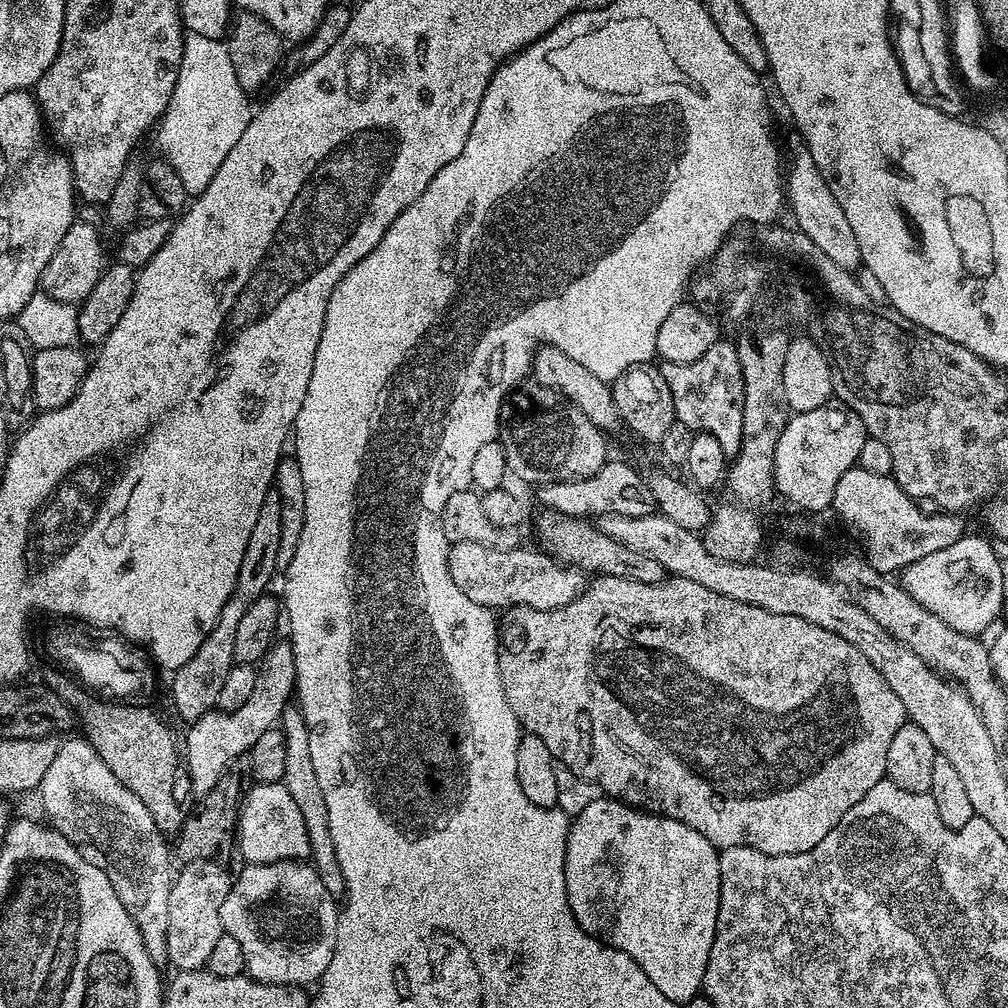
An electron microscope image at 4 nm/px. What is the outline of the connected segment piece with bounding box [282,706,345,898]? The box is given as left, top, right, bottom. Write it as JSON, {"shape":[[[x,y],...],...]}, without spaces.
{"shape":[[[296,706],[285,708],[282,727],[286,738],[286,774],[282,783],[290,790],[290,796],[302,810],[306,832],[312,847],[310,860],[318,878],[322,878],[322,886],[326,886],[326,890],[332,897],[343,897],[345,895],[344,875],[334,848],[334,838],[330,834],[330,814],[326,810],[326,798],[322,794],[322,786],[318,786],[318,774],[314,774],[314,762],[310,758],[310,734],[303,711]]]}

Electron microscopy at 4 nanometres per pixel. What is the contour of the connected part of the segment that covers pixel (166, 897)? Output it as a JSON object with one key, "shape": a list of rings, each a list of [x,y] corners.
{"shape":[[[84,738],[63,741],[60,744],[58,754],[54,754],[54,762],[50,762],[50,770],[46,770],[46,778],[42,778],[38,795],[44,803],[45,814],[52,819],[51,827],[63,834],[91,864],[102,869],[106,878],[110,878],[114,894],[118,894],[122,906],[142,934],[146,954],[150,954],[157,966],[167,965],[166,938],[170,926],[170,890],[174,879],[174,867],[172,868],[172,856],[168,853],[169,841],[155,825],[150,810],[111,773],[106,762]]]}

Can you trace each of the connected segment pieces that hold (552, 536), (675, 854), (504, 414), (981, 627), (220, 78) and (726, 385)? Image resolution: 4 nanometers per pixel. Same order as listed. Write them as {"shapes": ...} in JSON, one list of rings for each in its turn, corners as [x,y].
{"shapes":[[[[544,510],[539,514],[541,516],[536,520],[540,527],[539,547],[561,564],[578,568],[585,574],[617,576],[643,584],[660,584],[666,578],[662,562],[658,562],[658,558],[650,558],[650,554],[641,554],[638,550],[630,550],[630,546],[622,546],[622,542],[614,542],[614,538],[610,538],[595,523],[584,518],[564,516],[553,510]]],[[[601,798],[590,802],[586,810],[582,810],[571,821],[568,829],[568,841],[566,842],[566,862],[564,863],[566,874],[566,894],[570,902],[570,910],[582,926],[586,934],[596,937],[610,948],[617,948],[622,954],[630,954],[642,970],[646,970],[646,978],[666,994],[678,1006],[687,1006],[695,996],[701,995],[704,987],[704,975],[706,974],[706,962],[710,958],[710,946],[714,946],[714,934],[718,926],[718,902],[720,901],[720,852],[698,830],[690,830],[677,820],[671,820],[665,816],[657,816],[632,807],[631,804],[622,804],[611,798]]],[[[524,382],[509,392],[500,408],[501,429],[498,441],[505,450],[507,471],[518,479],[525,480],[531,486],[553,484],[563,480],[571,480],[582,476],[592,476],[610,459],[605,433],[601,432],[578,406],[571,404],[559,392],[550,390],[546,386],[535,382]]],[[[966,534],[954,546],[946,550],[934,550],[926,558],[903,569],[902,587],[908,591],[910,598],[918,602],[930,614],[937,616],[946,626],[964,632],[967,636],[984,634],[996,620],[1000,607],[1006,601],[1002,588],[1002,564],[996,549],[980,536]]],[[[189,35],[184,41],[174,94],[158,125],[163,159],[177,172],[188,194],[202,193],[210,186],[214,174],[218,174],[218,166],[222,166],[222,158],[242,138],[242,130],[246,130],[254,111],[248,100],[249,93],[238,86],[227,43]]],[[[724,338],[717,339],[714,346],[710,346],[710,350],[706,350],[706,354],[702,354],[702,358],[698,358],[689,364],[669,364],[667,362],[659,365],[660,372],[666,378],[666,382],[670,386],[670,394],[674,394],[674,410],[676,411],[676,419],[686,426],[692,428],[694,433],[705,432],[714,438],[718,438],[718,446],[722,446],[725,457],[731,458],[738,454],[738,450],[742,446],[742,402],[744,401],[744,387],[742,386],[742,366],[738,362],[738,354],[736,353],[735,343],[727,344]]]]}

